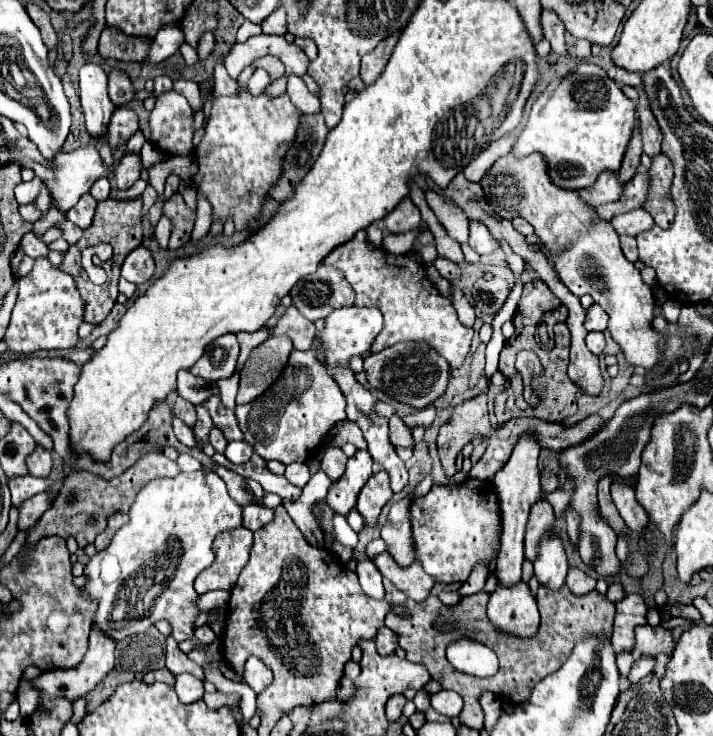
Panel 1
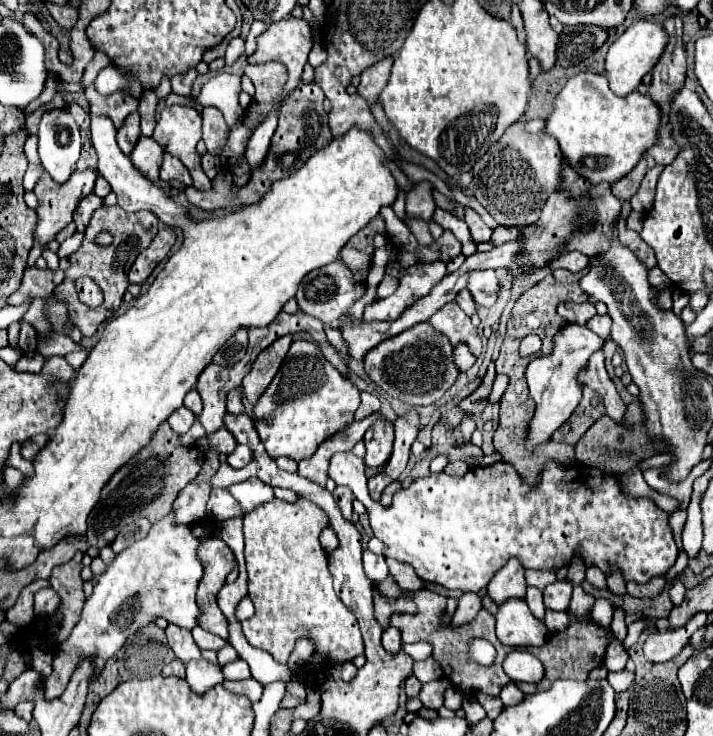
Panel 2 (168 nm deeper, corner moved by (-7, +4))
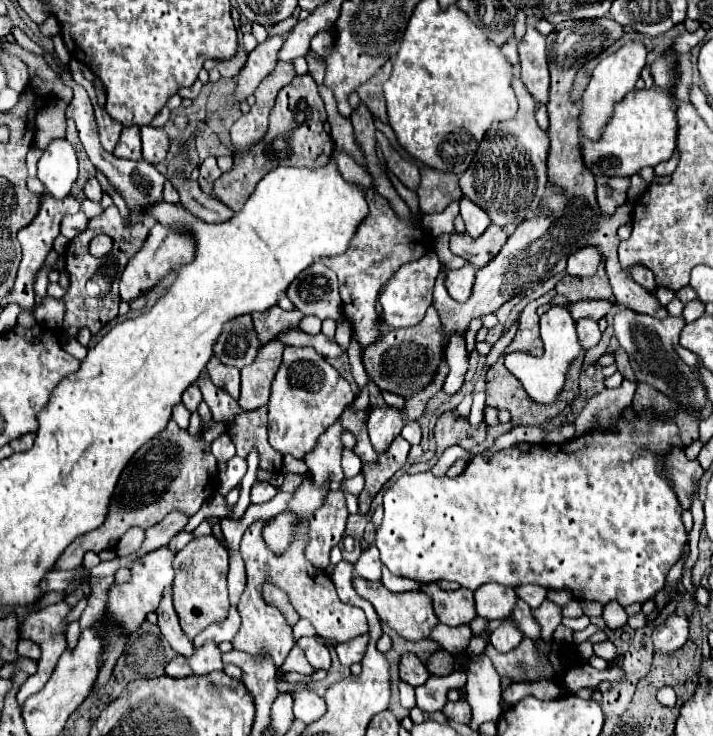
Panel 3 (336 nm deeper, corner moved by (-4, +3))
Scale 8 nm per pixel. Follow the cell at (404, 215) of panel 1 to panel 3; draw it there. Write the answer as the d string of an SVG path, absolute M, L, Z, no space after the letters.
M431 167L421 169L421 185L417 189L419 207L423 213L443 211L449 203L463 197L455 173L441 173Z

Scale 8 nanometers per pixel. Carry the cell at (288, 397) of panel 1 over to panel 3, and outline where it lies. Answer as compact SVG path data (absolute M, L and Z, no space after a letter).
M285 347L269 399L269 443L283 455L303 459L315 441L355 399L349 383L313 347Z

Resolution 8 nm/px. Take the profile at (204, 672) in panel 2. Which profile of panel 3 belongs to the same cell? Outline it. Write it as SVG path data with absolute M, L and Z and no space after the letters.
M207 641L203 647L195 649L195 653L189 657L189 665L195 675L207 675L211 671L221 671L223 661L221 661L221 651L217 643Z

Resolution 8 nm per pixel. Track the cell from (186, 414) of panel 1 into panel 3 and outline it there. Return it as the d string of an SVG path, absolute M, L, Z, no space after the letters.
M197 385L187 387L187 391L183 393L183 405L185 405L189 411L195 411L195 409L199 407L201 401L203 401L203 397L201 397L199 387L197 387Z

